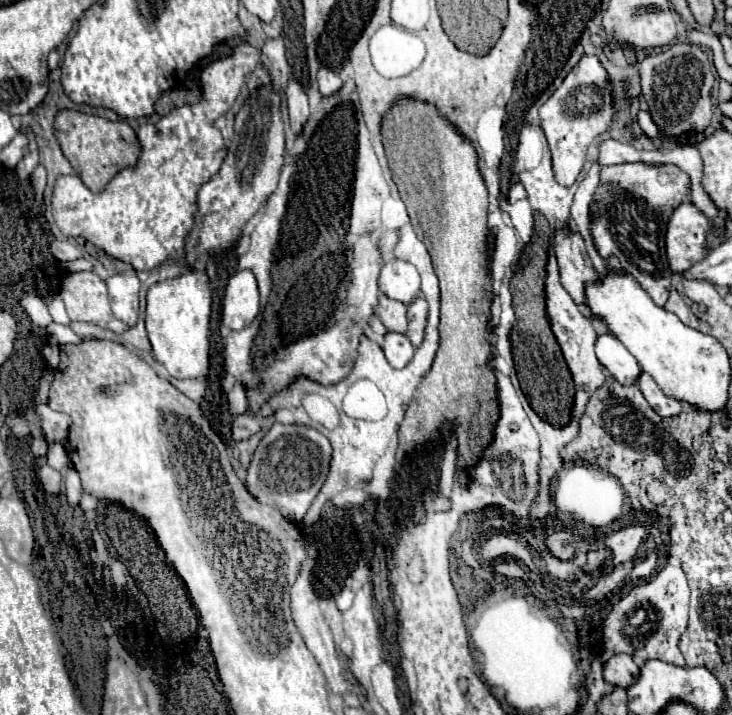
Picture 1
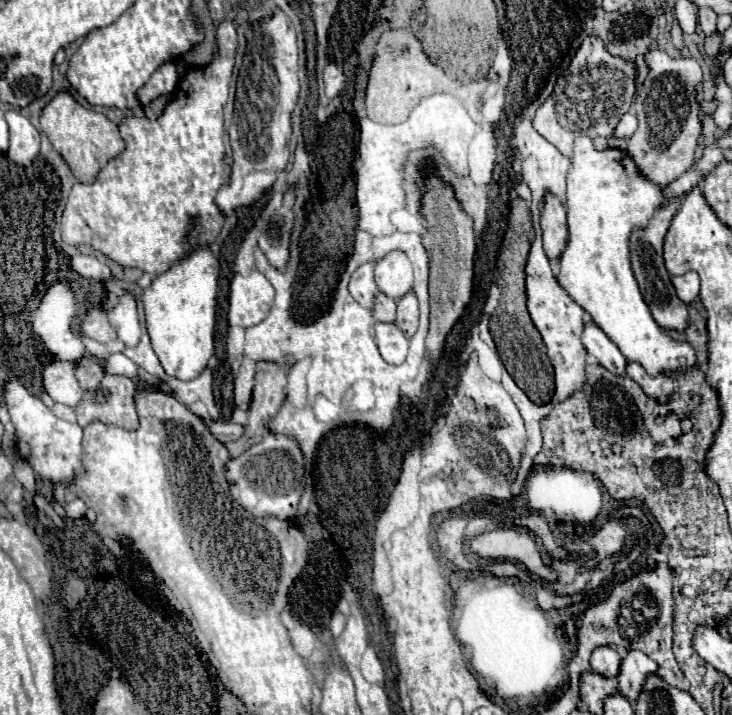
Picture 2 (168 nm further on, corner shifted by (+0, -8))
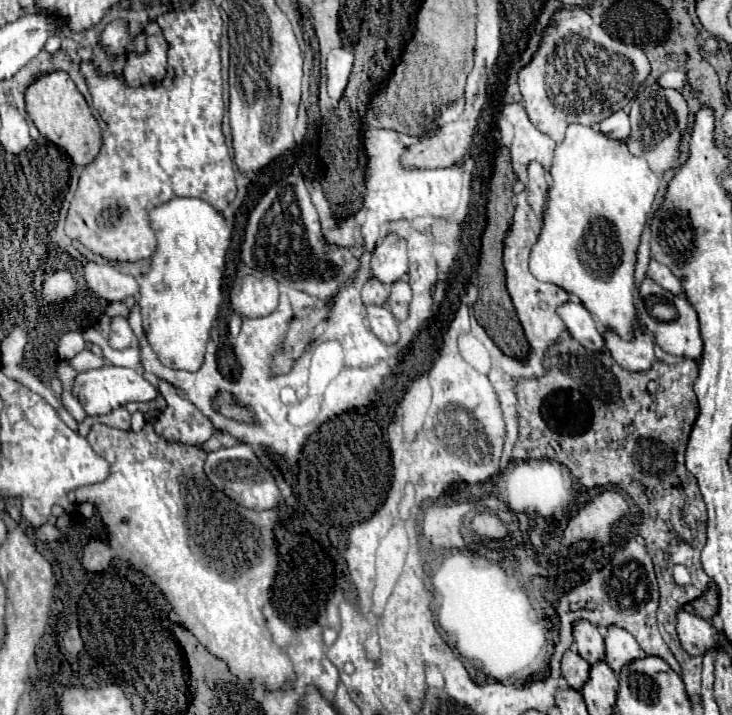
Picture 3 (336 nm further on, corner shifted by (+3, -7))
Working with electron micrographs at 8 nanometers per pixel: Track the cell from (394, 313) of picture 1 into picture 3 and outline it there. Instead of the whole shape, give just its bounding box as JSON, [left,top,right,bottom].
[361,278,389,304]

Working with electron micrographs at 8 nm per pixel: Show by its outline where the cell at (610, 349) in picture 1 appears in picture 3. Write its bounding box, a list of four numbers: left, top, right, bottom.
[557,302,603,352]

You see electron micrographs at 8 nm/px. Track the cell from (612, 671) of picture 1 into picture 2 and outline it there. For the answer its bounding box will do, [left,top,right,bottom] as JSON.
[590,647,622,677]

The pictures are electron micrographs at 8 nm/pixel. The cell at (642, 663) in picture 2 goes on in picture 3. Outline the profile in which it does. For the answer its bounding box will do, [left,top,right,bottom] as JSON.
[605,624,643,672]

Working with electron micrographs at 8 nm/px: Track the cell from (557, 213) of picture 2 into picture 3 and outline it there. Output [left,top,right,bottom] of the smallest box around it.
[527,162,547,218]

